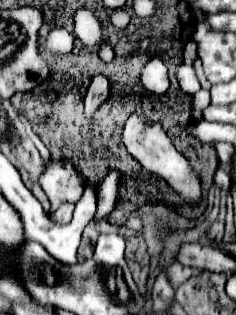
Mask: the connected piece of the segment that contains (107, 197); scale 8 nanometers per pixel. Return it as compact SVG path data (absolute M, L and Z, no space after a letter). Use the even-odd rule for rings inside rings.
M114 167L108 169L108 173L104 175L104 179L98 183L98 189L96 189L96 197L98 197L98 211L94 215L94 221L102 221L104 217L108 217L114 207L116 207L116 201L118 201L118 189L120 189L120 183L122 183L122 173Z

